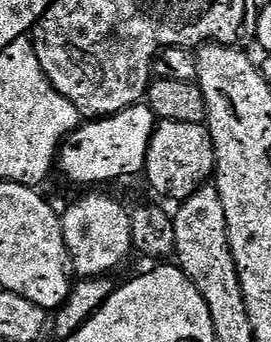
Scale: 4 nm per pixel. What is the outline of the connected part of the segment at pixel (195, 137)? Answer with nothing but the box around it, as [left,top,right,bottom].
[143,121,215,202]

